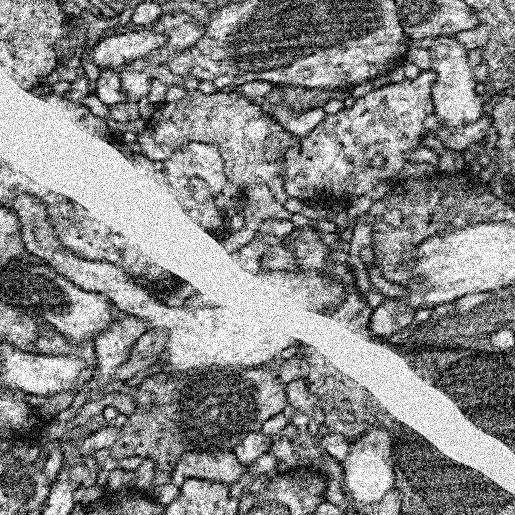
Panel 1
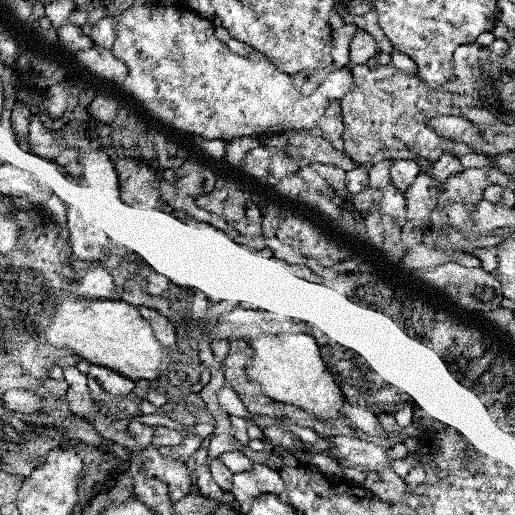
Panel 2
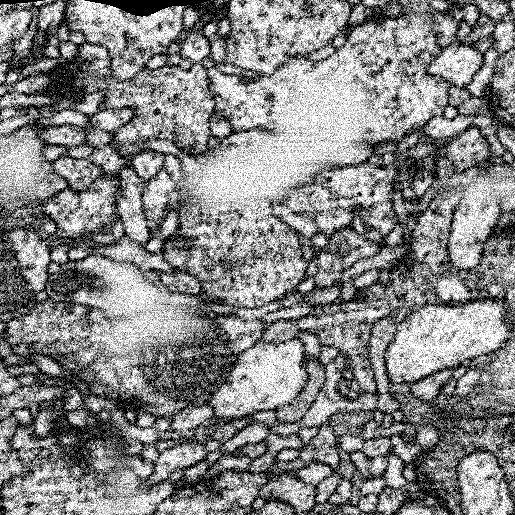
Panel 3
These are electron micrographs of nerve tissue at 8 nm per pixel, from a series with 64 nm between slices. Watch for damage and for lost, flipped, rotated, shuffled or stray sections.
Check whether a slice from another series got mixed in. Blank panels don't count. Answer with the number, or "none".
none

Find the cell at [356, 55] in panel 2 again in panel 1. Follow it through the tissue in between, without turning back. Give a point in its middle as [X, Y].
[147, 14]

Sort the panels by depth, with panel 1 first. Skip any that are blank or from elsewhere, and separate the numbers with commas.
1, 3, 2

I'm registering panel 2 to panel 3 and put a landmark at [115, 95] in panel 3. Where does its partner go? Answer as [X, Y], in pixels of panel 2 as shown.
[442, 98]

